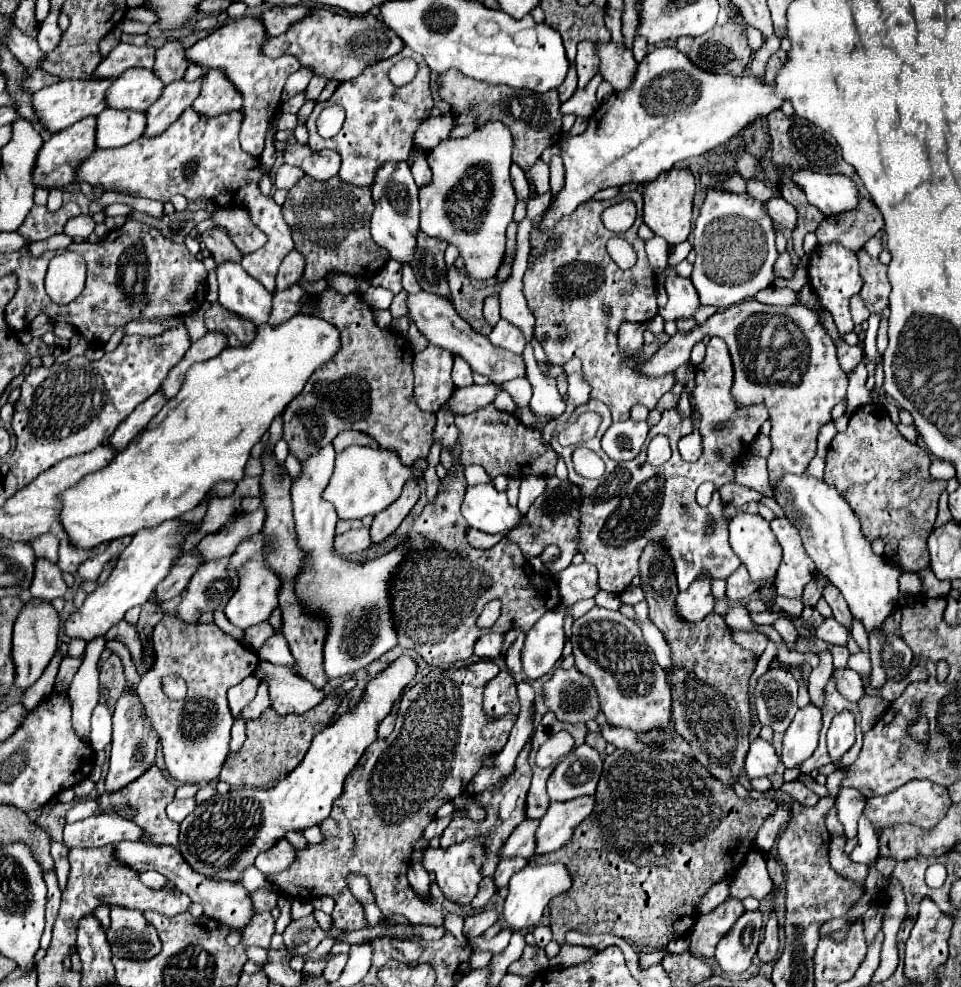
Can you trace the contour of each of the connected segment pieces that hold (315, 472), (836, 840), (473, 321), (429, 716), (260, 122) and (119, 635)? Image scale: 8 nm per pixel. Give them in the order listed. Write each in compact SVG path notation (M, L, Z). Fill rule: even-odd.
M322 447L316 455L310 455L302 461L300 475L292 481L292 505L294 505L294 521L296 521L296 533L298 543L306 551L306 563L302 567L302 573L298 575L296 593L306 601L306 609L312 613L318 613L328 623L328 643L324 645L324 669L328 677L346 677L354 675L358 669L366 667L386 651L390 651L398 639L396 631L392 627L392 619L388 615L388 579L392 577L392 571L396 571L400 559L404 559L404 553L400 549L390 551L388 555L376 557L368 563L350 563L342 557L338 557L332 549L334 543L334 527L336 527L336 511L332 511L332 505L322 499L322 493L328 485L328 481L334 470L334 447ZM368 619L368 629L376 637L376 641L370 643L368 651L362 655L350 655L350 651L344 647L346 637L352 635L360 627L360 621Z
M832 837L832 841L830 841L830 865L840 877L844 877L848 881L850 881L850 877L862 877L862 881L864 881L866 873L868 873L866 865L852 863L848 859L848 855L844 853L844 837Z
M454 265L448 269L448 283L452 289L452 305L456 307L458 315L470 323L474 331L480 331L482 335L488 335L492 331L492 325L482 315L482 302L488 295L498 294L506 281L498 281L495 286L487 286L483 289L472 285L470 279L466 279L464 273L460 273Z
M478 661L460 669L432 669L412 689L408 689L398 707L396 729L390 733L390 737L374 741L364 751L358 765L346 777L344 791L340 799L334 801L330 817L320 823L324 841L320 845L308 845L306 849L298 851L296 863L288 871L282 871L280 875L268 875L268 881L276 889L280 889L282 895L294 899L314 899L314 897L330 895L336 901L336 907L332 911L332 921L342 931L358 931L364 927L362 903L356 897L352 897L346 881L348 875L364 875L368 879L370 891L374 893L374 901L384 915L402 913L414 925L442 925L444 915L448 913L460 915L460 907L448 901L442 895L440 887L434 883L430 889L432 897L428 901L416 897L416 893L412 891L406 879L406 871L408 871L406 857L410 855L414 841L422 837L428 823L436 817L438 807L446 803L446 801L434 801L434 795L446 795L444 799L458 797L472 781L476 771L480 769L484 757L496 755L496 751L500 751L508 741L508 735L518 715L504 715L492 719L482 709L484 687L488 681L492 681L492 677L498 675L498 671L500 671L498 665L492 661Z
M228 19L226 25L210 33L208 37L194 43L190 49L186 49L186 59L190 63L196 63L206 69L222 69L226 79L234 85L234 89L242 95L242 129L240 129L240 143L246 153L260 157L264 151L264 139L270 121L280 109L280 93L290 73L300 69L300 63L292 59L290 55L282 55L280 59L268 59L266 55L260 55L260 47L264 45L266 35L262 29L260 19Z
M126 621L114 625L108 633L106 633L105 640L120 640L126 646L131 653L131 657L134 661L137 672L142 676L147 673L151 666L145 666L142 663L142 642L136 630L136 627L128 625Z

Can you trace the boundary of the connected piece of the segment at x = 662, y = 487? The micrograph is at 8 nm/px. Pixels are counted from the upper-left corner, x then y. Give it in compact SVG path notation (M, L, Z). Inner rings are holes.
M712 337L708 347L706 347L706 359L696 367L696 389L692 391L694 401L692 401L692 411L700 411L702 421L700 421L700 433L702 433L702 457L698 461L684 461L678 453L676 443L692 433L692 419L680 419L676 407L670 409L668 413L662 413L662 419L658 425L650 427L645 444L640 451L640 455L632 461L612 461L610 457L604 455L600 447L600 437L602 437L608 427L612 424L610 410L602 401L592 399L590 403L578 407L574 411L574 417L570 417L570 423L586 413L594 411L602 417L600 429L594 439L586 443L594 453L602 457L606 463L606 475L600 479L584 479L580 477L574 467L572 467L572 451L574 447L562 447L556 439L560 427L552 433L552 449L556 451L558 457L564 459L568 465L570 481L582 489L582 505L580 505L580 541L578 541L578 551L586 557L588 563L598 567L600 573L600 589L606 593L620 595L632 581L632 577L638 575L638 559L644 549L644 543L650 541L668 541L672 539L672 559L676 565L676 577L678 577L678 589L686 591L688 585L698 579L698 577L712 577L716 573L718 563L718 579L726 579L736 567L740 565L740 559L732 551L728 543L728 519L722 515L722 501L718 489L734 481L734 469L732 461L736 461L748 441L752 441L760 425L768 419L768 411L764 405L750 405L750 407L738 407L736 399L732 397L732 379L734 379L734 369L732 369L732 359L728 353L728 345ZM664 433L670 439L672 447L672 457L660 467L652 467L646 459L648 444L654 435ZM702 483L714 483L716 491L712 493L712 501L708 507L700 507L696 503L696 489ZM712 521L712 533L706 535L706 527Z

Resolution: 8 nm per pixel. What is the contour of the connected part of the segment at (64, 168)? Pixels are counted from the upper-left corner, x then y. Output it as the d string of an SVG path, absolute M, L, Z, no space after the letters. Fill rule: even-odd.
M86 117L74 123L72 127L66 127L64 131L50 135L50 139L46 139L44 145L40 147L34 163L32 171L34 187L52 189L52 187L66 187L68 183L72 183L72 175L76 173L76 163L80 163L80 159L86 159L92 151L96 151L94 133L96 133L96 117Z

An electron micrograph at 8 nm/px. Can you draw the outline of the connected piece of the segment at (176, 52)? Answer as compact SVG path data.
M168 41L162 49L156 51L156 63L154 63L154 75L164 83L172 83L184 77L184 71L188 67L188 61L184 59L184 47L180 41Z

